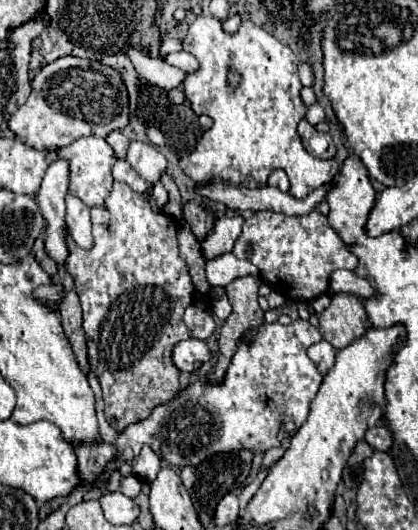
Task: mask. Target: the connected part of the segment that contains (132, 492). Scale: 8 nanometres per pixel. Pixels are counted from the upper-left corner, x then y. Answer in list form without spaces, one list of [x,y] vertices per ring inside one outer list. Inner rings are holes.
[[[130,475],[130,477],[124,477],[124,479],[122,479],[120,491],[122,491],[126,497],[132,497],[132,499],[134,499],[134,497],[140,493],[140,489],[142,489],[142,483],[140,483],[138,477]]]

